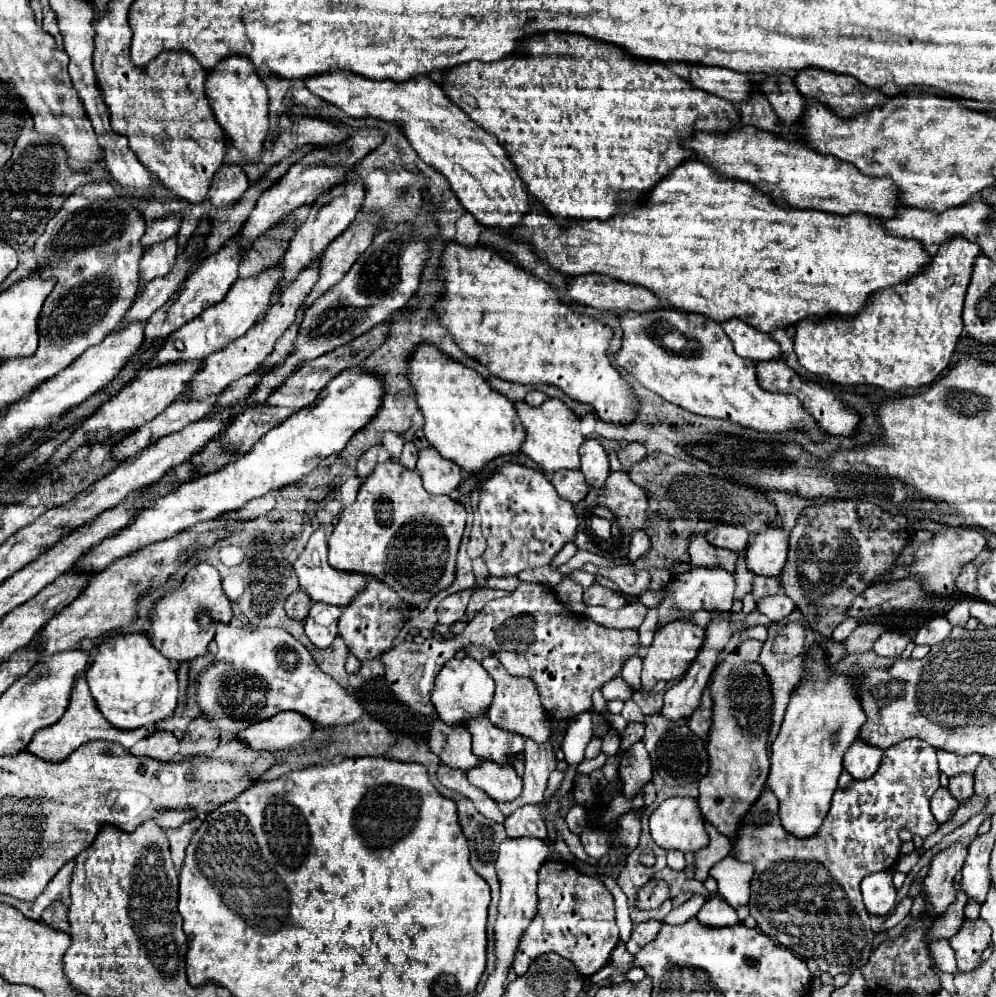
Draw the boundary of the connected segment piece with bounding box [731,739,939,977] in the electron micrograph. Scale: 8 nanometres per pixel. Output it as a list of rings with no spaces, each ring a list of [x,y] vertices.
[[[907,739],[897,745],[891,745],[889,749],[885,749],[877,773],[879,775],[871,779],[853,781],[853,785],[849,785],[847,789],[837,787],[833,793],[831,809],[825,815],[821,829],[805,839],[783,831],[779,823],[777,797],[775,793],[771,793],[769,787],[765,787],[759,799],[751,805],[751,809],[739,823],[731,851],[737,861],[751,863],[755,867],[751,879],[749,911],[751,917],[757,921],[757,927],[793,953],[805,959],[815,959],[819,969],[831,973],[833,977],[839,973],[853,973],[855,969],[863,967],[871,955],[871,943],[875,935],[871,931],[869,913],[861,901],[861,879],[867,873],[891,869],[895,865],[901,845],[899,831],[903,827],[923,839],[933,835],[939,827],[929,809],[931,795],[935,793],[935,789],[939,789],[937,755],[929,743],[923,741],[923,747],[919,747],[919,739]]]

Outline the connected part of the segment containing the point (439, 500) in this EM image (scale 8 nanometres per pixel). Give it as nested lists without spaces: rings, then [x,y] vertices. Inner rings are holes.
[[[387,459],[375,465],[373,473],[359,487],[355,503],[341,511],[339,521],[329,537],[329,563],[339,571],[369,573],[381,581],[387,581],[387,585],[391,585],[409,605],[425,603],[453,583],[455,557],[465,529],[465,517],[467,511],[461,503],[447,495],[427,493],[415,469],[403,467],[397,459]]]

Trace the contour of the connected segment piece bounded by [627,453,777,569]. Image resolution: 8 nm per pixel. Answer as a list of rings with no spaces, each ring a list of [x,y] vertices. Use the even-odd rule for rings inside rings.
[[[651,453],[629,469],[629,479],[645,489],[649,495],[647,509],[647,535],[651,539],[651,549],[641,555],[633,565],[637,569],[667,567],[667,561],[689,561],[687,559],[687,537],[691,533],[703,531],[699,523],[711,519],[715,523],[737,523],[745,525],[749,533],[759,533],[765,529],[767,519],[777,525],[777,509],[765,493],[747,489],[743,485],[731,485],[729,481],[715,481],[707,469],[691,465],[679,457],[665,453]]]

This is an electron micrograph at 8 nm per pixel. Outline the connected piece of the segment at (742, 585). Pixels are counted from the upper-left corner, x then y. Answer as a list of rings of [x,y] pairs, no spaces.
[[[747,549],[739,551],[739,557],[737,557],[737,571],[735,571],[737,591],[735,591],[735,599],[743,599],[743,595],[751,591],[751,585],[753,585],[753,579],[755,579],[755,573],[747,567],[745,553],[747,553]]]

